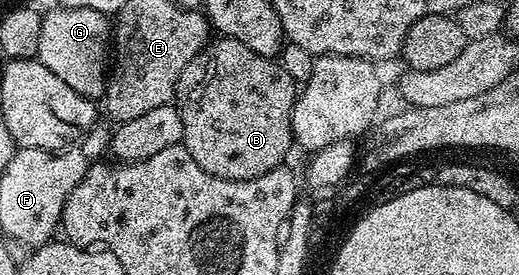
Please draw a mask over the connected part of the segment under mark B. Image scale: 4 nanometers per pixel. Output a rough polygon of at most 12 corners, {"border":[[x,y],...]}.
{"border":[[212,39],[177,78],[183,148],[252,180],[293,148],[296,82]]}

